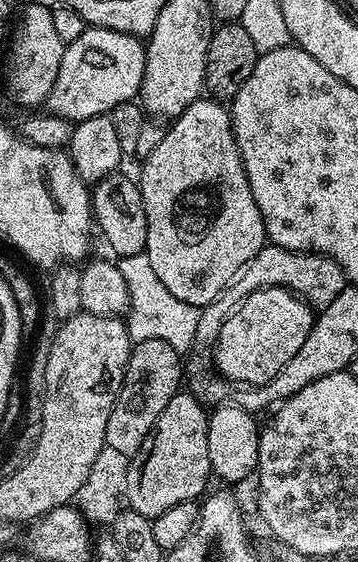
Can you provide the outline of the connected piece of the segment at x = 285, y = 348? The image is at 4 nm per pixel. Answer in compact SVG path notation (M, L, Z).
M264 286L262 290L251 292L235 309L231 310L219 328L217 345L213 352L213 362L218 372L233 384L267 385L272 378L279 376L279 372L283 372L287 360L291 360L291 356L295 356L295 352L303 348L303 340L311 336L314 317L313 307L284 286Z

